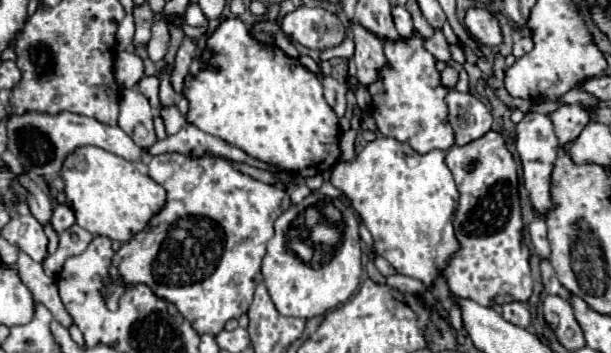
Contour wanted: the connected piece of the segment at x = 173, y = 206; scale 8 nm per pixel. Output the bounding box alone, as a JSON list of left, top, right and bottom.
[100,152,290,336]

